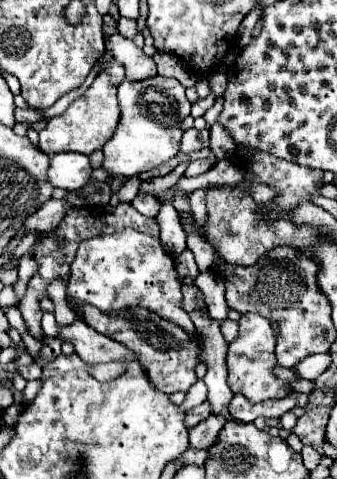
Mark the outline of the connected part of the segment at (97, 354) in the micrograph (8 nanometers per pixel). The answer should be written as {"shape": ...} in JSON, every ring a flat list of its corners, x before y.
{"shape":[[76,319,70,325,58,325,56,339,60,339,62,343,66,341,72,343,74,351,88,363,108,363,108,361,118,361,124,357,134,357,130,349,94,331,82,319]]}

